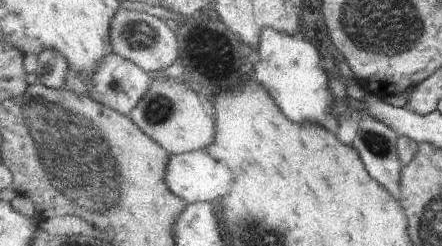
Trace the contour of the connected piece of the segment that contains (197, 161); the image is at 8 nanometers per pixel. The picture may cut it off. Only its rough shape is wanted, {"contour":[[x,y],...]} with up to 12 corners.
{"contour":[[205,150],[171,156],[166,181],[189,204],[233,189],[227,165]]}

